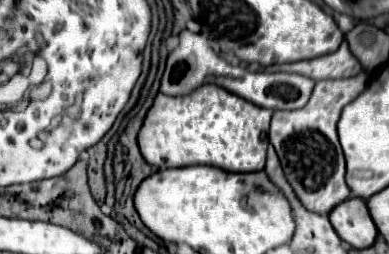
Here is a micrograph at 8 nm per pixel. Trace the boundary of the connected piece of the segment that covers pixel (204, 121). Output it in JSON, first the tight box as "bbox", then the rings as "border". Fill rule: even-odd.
{"bbox":[138,84,272,172],"border":[[[204,84],[202,88],[194,90],[188,96],[164,96],[158,94],[152,108],[146,114],[146,120],[138,134],[138,146],[142,156],[152,166],[166,170],[166,168],[184,168],[194,164],[216,166],[228,172],[258,172],[266,166],[266,148],[268,148],[268,130],[272,110],[254,106],[244,98],[212,84]]]}

